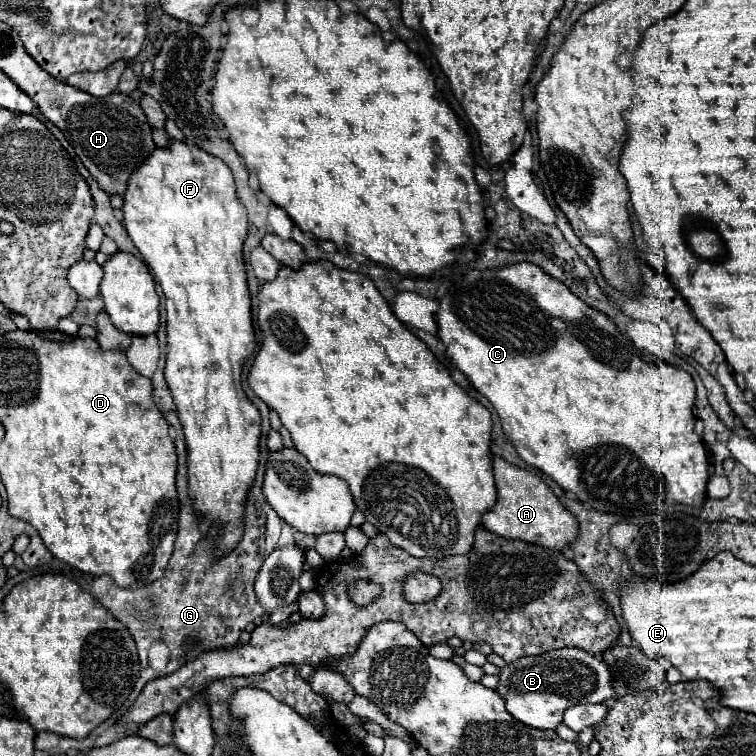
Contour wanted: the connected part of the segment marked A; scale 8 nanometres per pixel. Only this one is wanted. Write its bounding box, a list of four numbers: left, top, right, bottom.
[481,456,575,550]

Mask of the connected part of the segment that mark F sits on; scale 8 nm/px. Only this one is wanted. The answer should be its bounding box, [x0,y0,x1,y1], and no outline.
[123,138,261,554]

